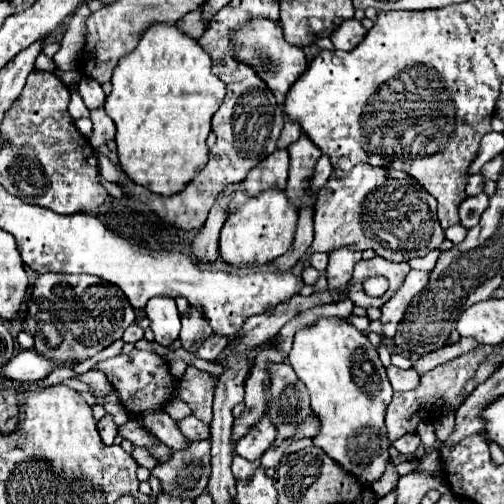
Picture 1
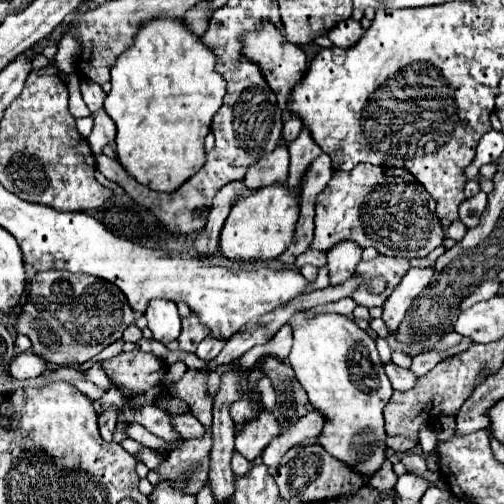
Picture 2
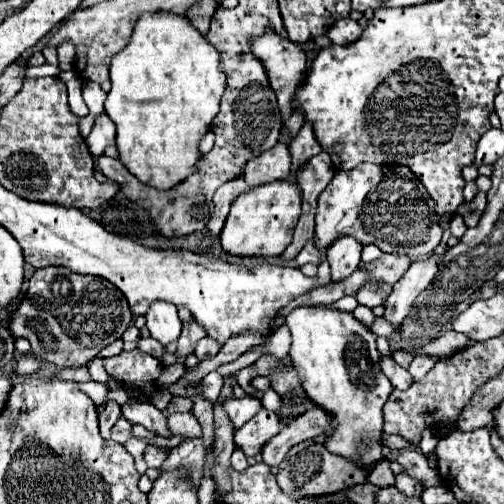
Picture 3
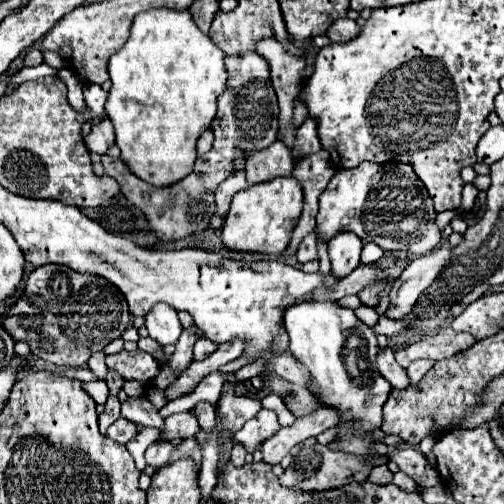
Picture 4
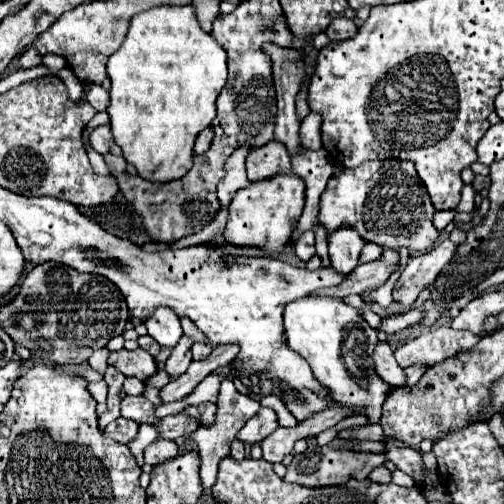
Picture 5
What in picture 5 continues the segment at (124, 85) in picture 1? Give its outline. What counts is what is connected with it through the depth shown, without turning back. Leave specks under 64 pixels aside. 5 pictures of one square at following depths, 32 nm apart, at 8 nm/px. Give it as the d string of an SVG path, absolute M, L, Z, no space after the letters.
M184 4L184 6L156 6L152 10L146 10L142 14L132 16L130 20L130 28L128 34L124 38L124 44L108 58L108 76L112 80L112 88L110 88L110 106L108 106L108 114L110 114L110 124L112 124L112 134L116 144L122 148L122 154L126 158L126 162L134 164L138 174L146 180L152 182L168 182L168 180L176 180L180 176L184 176L188 172L188 168L192 168L192 146L194 140L198 136L200 130L208 128L216 116L216 98L222 90L222 86L226 84L226 76L228 76L228 66L226 66L226 50L208 34L200 28L194 6L192 4Z

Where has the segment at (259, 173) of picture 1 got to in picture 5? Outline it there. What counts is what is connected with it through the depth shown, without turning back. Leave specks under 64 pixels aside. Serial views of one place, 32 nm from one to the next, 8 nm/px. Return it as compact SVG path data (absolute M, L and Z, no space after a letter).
M270 140L260 148L252 148L246 156L246 170L250 182L276 176L276 172L290 172L288 150L276 140Z

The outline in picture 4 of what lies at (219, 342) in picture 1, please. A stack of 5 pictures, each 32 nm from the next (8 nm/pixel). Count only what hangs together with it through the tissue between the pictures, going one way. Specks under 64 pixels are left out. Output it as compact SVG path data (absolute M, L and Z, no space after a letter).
M200 338L200 340L194 344L194 358L196 358L196 360L204 360L206 356L212 354L212 350L216 350L216 344L210 342L208 338Z

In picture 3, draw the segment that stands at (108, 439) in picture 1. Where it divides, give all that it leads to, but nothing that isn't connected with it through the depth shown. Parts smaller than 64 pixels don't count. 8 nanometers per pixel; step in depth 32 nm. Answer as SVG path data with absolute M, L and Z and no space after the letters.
M106 402L106 408L100 412L100 434L104 436L104 438L108 438L108 432L110 432L110 428L112 428L112 424L120 418L120 406L116 404L116 402Z

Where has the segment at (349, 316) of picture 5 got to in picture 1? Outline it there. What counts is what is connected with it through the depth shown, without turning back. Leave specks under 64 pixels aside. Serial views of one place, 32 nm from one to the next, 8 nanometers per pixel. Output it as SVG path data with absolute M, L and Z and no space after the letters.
M322 316L296 332L288 362L310 392L312 412L320 416L322 428L314 444L348 468L364 486L370 486L390 460L384 410L392 400L392 386L376 348L346 318Z

